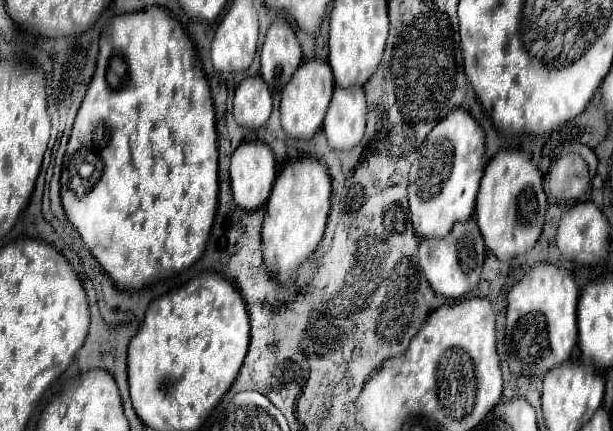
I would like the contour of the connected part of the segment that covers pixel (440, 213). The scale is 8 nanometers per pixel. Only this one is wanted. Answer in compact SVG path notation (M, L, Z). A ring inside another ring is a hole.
M452 110L426 136L420 158L414 160L408 176L408 200L412 224L418 236L442 238L456 222L466 222L476 204L480 178L486 166L484 132L468 110Z

